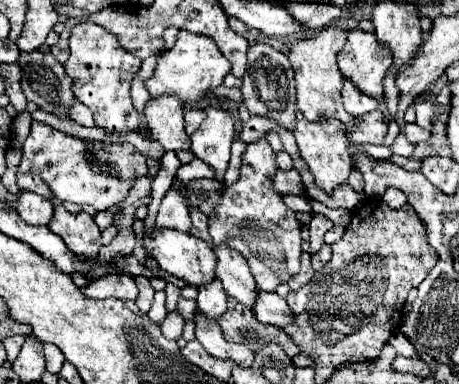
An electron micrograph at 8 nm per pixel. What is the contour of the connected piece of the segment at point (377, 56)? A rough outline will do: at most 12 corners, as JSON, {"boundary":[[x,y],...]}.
{"boundary":[[350,30],[338,68],[382,100],[390,52],[374,34]]}

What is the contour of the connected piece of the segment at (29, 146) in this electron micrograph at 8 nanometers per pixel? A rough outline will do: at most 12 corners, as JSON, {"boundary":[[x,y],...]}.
{"boundary":[[32,122],[18,174],[108,210],[134,180],[92,166],[82,140]]}

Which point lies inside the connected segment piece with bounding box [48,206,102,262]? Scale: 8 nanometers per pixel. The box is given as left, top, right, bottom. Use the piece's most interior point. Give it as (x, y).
(79, 232)

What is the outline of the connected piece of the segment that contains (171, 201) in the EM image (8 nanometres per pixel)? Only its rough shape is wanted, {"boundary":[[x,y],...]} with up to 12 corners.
{"boundary":[[174,184],[158,210],[158,230],[190,232],[182,190]]}

